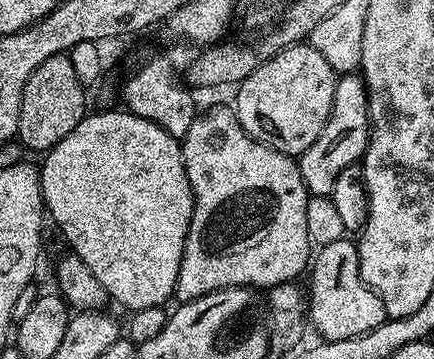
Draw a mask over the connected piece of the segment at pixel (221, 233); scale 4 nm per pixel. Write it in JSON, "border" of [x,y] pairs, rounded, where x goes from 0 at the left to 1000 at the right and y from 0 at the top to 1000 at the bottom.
{"border":[[[530,295],[486,298],[470,320],[468,312],[452,318],[445,348],[435,348],[429,376],[419,379],[417,407],[449,568],[401,830],[412,844],[433,844],[521,799],[622,805],[687,780],[687,766],[710,752],[721,710],[712,649],[703,638],[712,535],[698,513],[687,451],[668,432],[576,387]]]}

